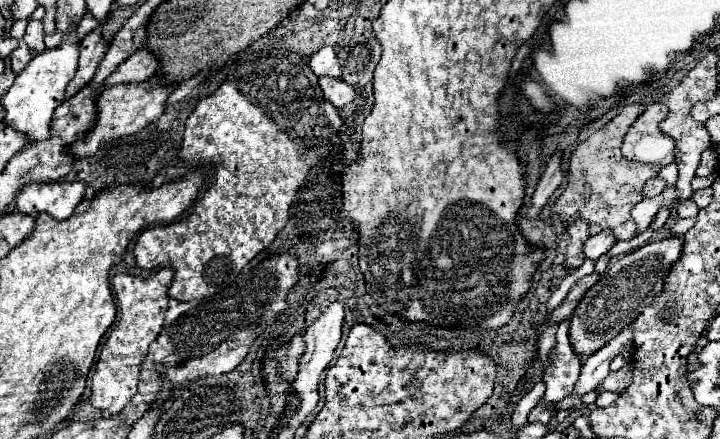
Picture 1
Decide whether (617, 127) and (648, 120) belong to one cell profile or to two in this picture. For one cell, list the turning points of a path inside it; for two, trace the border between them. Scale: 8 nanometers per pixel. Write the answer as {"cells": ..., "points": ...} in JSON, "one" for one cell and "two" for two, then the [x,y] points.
{"cells":"two","points":[[644,108],[643,113],[629,127],[623,139],[622,154],[627,159],[637,163],[661,166]]}

